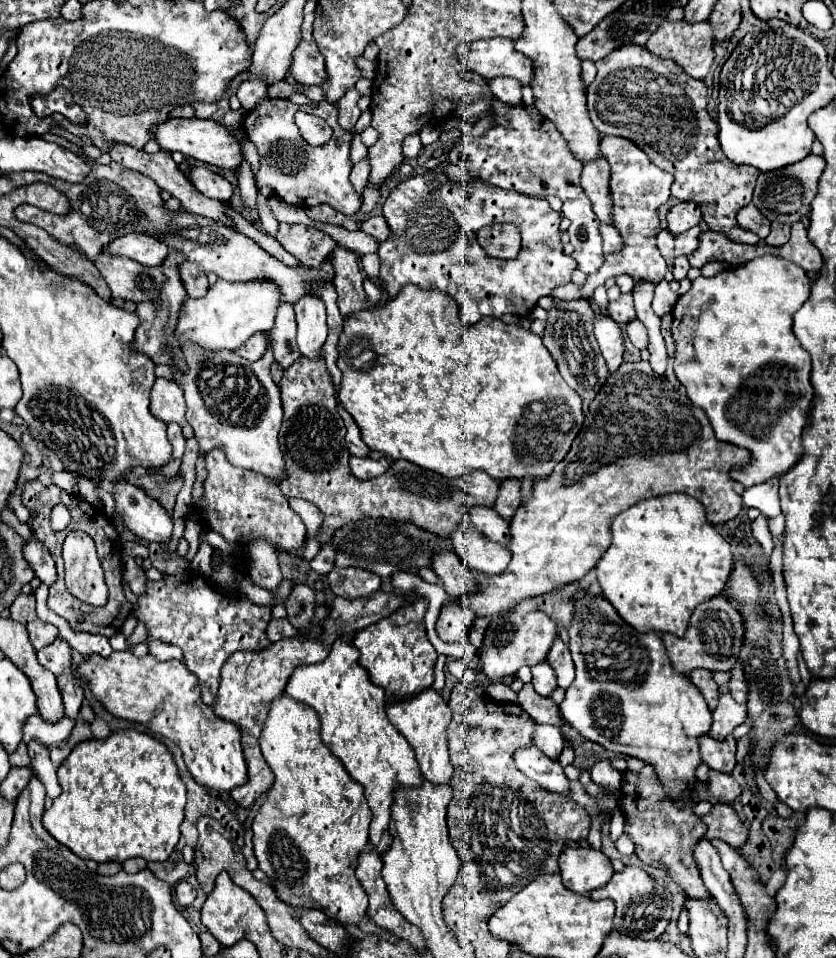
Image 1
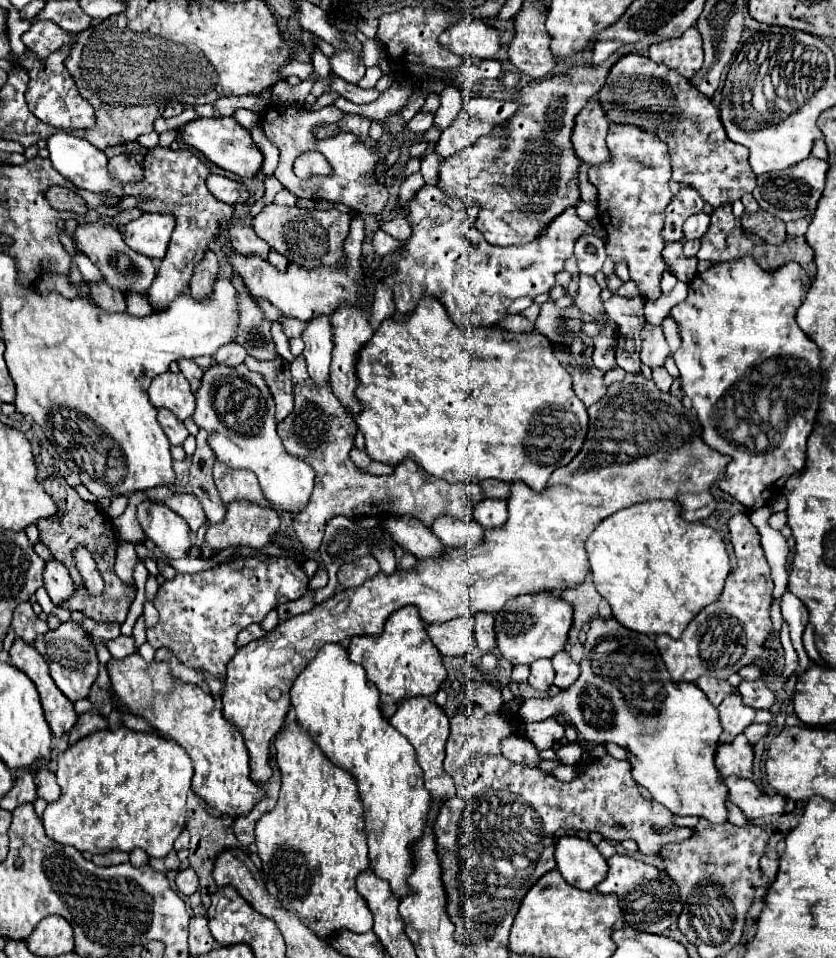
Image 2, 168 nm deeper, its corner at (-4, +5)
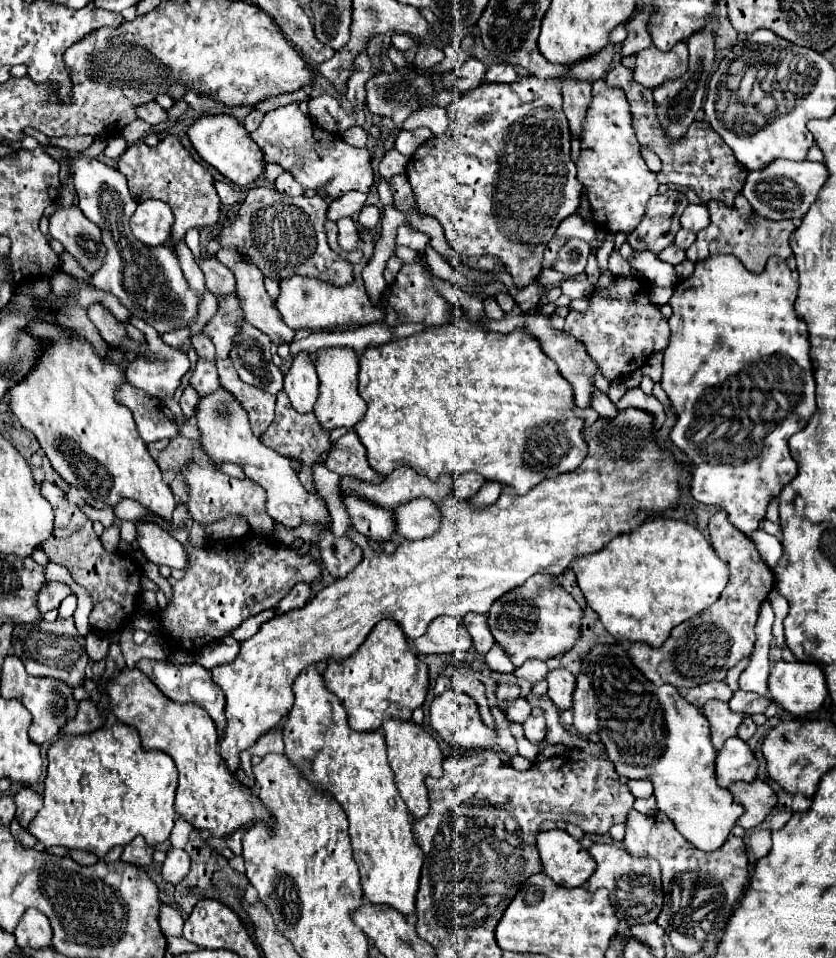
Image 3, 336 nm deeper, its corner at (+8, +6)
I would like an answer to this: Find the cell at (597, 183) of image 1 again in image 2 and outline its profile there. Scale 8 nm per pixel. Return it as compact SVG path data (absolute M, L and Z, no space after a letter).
M589 104L589 112L577 114L571 142L581 162L593 168L609 160L609 148L605 144L607 132L609 122L599 104Z

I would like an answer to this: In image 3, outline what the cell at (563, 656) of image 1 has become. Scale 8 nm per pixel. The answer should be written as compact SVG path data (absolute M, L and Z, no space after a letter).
M555 669L547 675L549 683L549 699L557 707L557 711L567 711L573 707L573 689L575 689L575 677L567 669Z

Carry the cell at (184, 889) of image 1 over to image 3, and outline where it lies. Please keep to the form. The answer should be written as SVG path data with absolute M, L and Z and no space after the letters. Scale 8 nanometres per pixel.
M171 847L167 851L167 859L163 861L163 879L177 885L189 873L189 855L183 849Z

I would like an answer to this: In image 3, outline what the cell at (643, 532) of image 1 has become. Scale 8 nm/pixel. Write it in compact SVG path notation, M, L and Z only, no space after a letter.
M663 517L649 519L635 531L611 539L597 553L573 559L571 569L587 599L587 605L599 615L599 621L613 637L617 641L625 639L631 643L647 643L649 647L659 647L665 643L673 627L713 605L729 581L727 565L717 557L709 541L693 525Z

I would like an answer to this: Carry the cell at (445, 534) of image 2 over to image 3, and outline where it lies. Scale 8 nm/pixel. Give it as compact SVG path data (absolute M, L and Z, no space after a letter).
M415 499L399 505L395 511L395 535L403 539L425 539L439 529L441 515L429 499Z

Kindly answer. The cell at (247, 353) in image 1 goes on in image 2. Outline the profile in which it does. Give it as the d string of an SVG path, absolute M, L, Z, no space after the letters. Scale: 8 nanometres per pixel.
M231 342L231 344L225 344L225 346L221 346L213 358L215 358L219 364L237 366L237 364L241 364L241 362L247 358L247 354L245 354L245 348L243 348L241 344L237 344L237 342Z

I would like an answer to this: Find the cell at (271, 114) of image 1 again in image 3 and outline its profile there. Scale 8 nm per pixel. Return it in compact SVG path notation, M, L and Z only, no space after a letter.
M289 103L265 113L261 127L251 133L251 139L261 147L267 163L279 163L305 189L317 191L321 187L329 189L331 185L331 199L339 199L347 191L361 191L369 195L371 187L375 185L369 151L351 147L343 139L323 131L299 111L297 103Z

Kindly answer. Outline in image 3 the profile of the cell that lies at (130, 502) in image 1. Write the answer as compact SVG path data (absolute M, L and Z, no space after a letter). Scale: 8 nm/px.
M155 523L137 525L137 541L145 557L155 565L167 565L171 569L187 569L187 553L183 545L173 539L165 529Z

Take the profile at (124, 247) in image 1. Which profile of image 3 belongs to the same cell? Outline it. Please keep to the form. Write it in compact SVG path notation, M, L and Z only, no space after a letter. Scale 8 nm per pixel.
M141 201L131 217L133 235L145 245L165 245L173 227L173 213L163 201Z

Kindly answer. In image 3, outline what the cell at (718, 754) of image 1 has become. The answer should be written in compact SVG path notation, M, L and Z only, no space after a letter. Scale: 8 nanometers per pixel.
M739 737L725 741L723 749L717 753L717 783L725 789L737 781L753 781L757 777L757 769L759 763L753 751Z

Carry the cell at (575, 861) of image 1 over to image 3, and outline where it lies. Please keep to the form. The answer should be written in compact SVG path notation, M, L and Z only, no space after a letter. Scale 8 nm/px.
M567 831L537 833L537 849L543 873L561 887L583 887L595 871L595 861Z

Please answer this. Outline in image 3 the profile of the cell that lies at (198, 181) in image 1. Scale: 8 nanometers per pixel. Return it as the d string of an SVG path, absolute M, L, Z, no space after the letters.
M217 181L217 183L215 183L215 189L217 189L217 193L219 193L219 197L221 197L221 203L223 203L225 207L235 205L235 203L239 201L239 193L237 193L229 183Z

